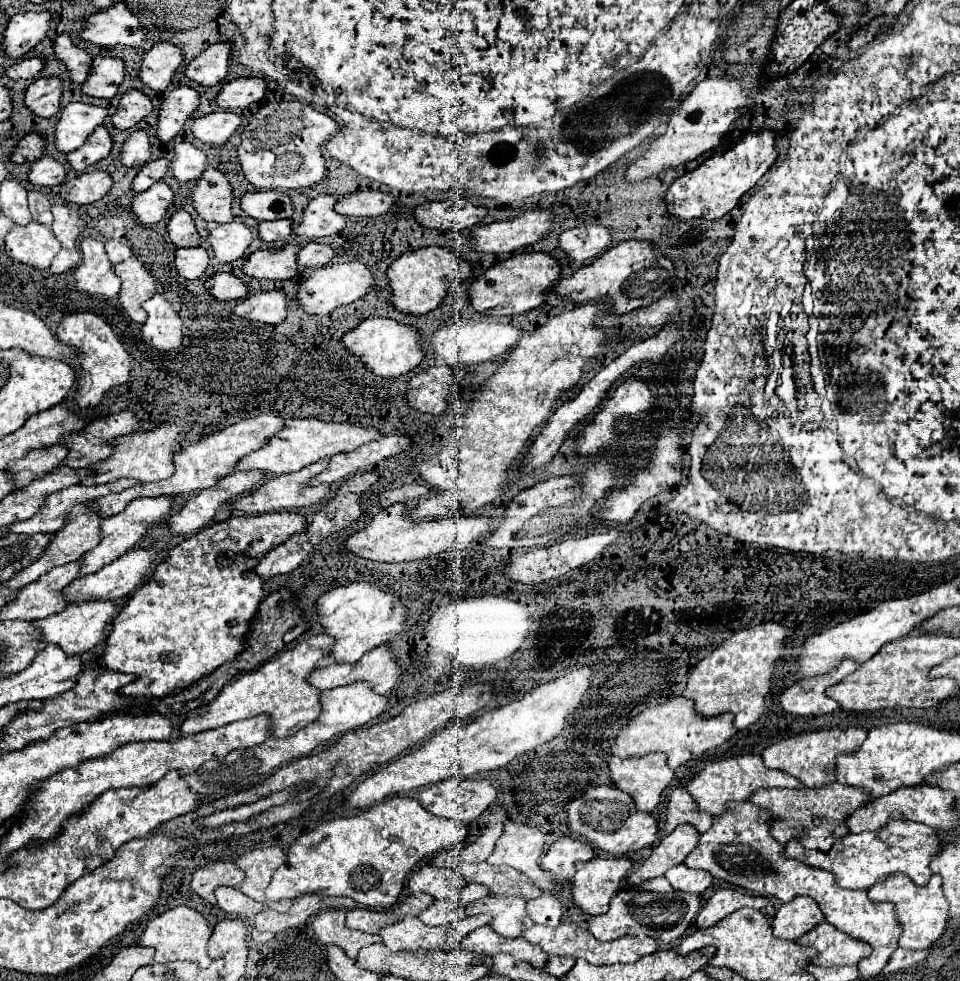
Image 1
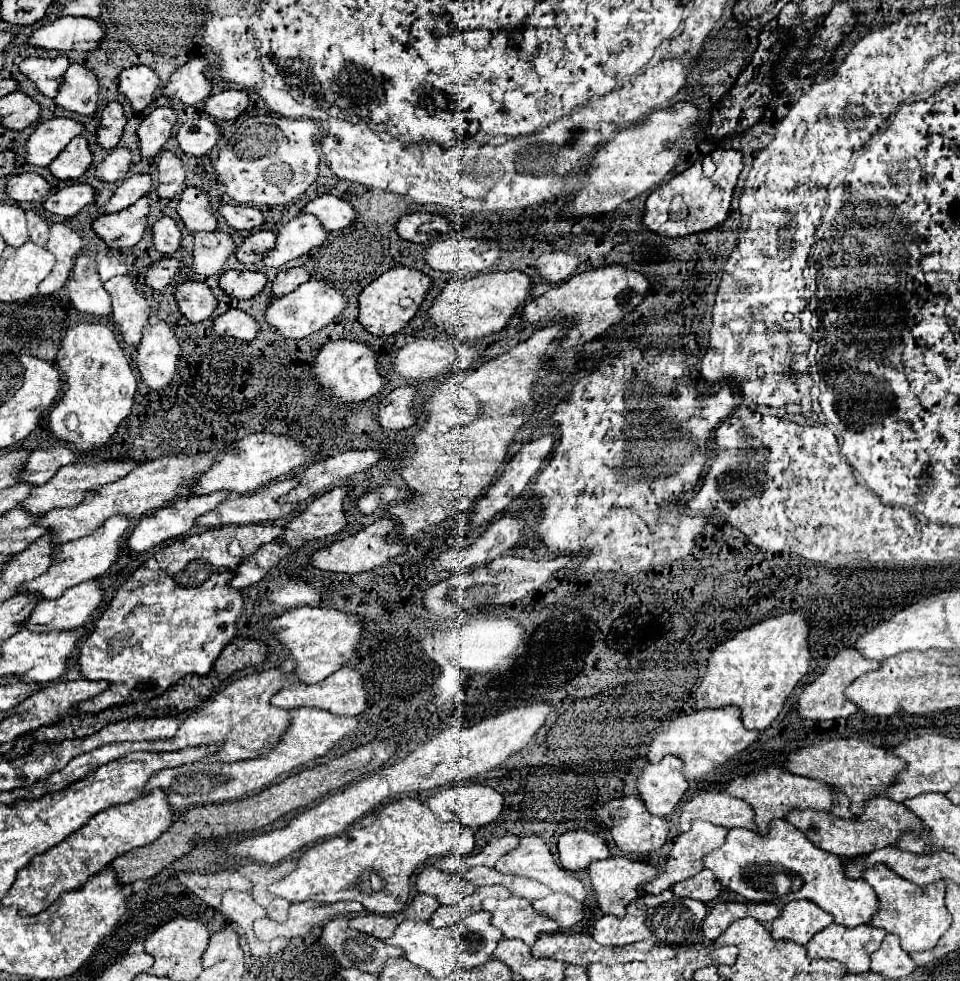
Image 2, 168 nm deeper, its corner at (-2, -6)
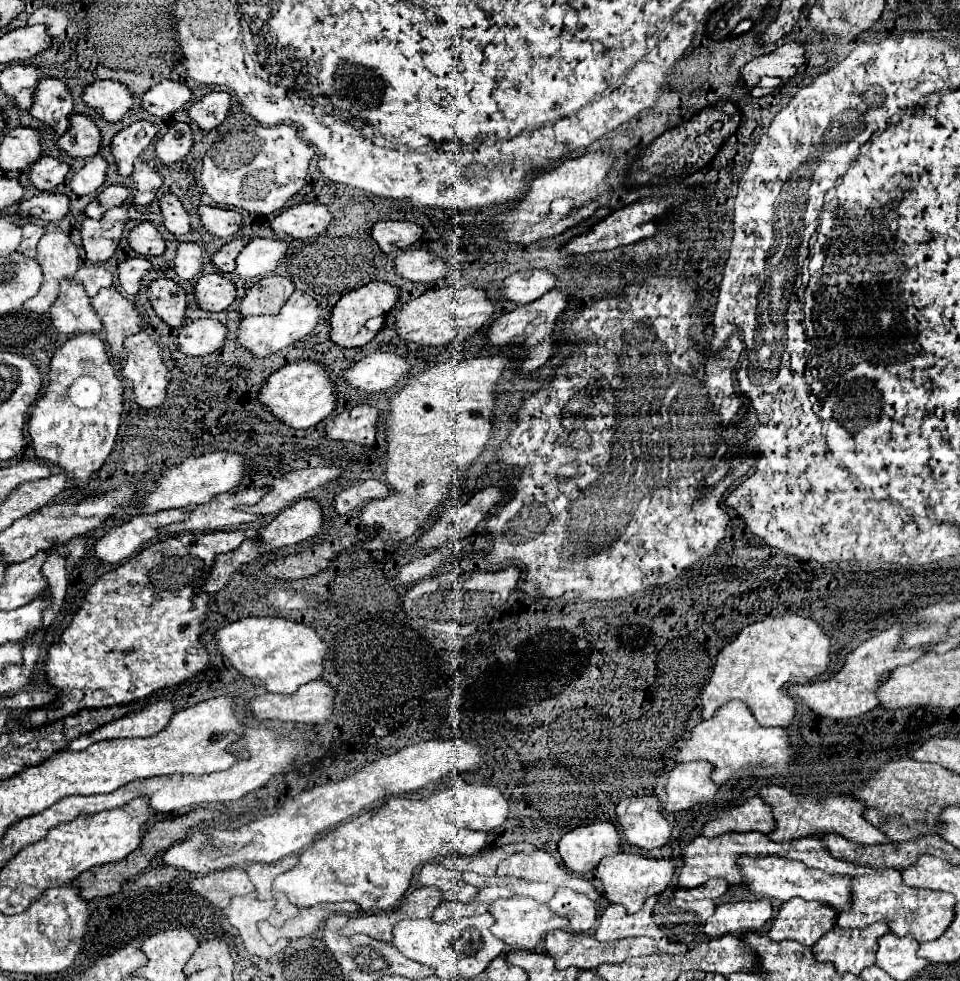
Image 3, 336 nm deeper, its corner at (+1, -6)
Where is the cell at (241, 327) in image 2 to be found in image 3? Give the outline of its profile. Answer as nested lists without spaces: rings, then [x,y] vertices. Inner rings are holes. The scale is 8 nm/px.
[[[193,320],[177,334],[177,350],[187,356],[205,356],[219,350],[227,328],[217,320]]]

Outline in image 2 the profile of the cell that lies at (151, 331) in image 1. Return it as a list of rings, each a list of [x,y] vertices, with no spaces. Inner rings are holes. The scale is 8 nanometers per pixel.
[[[156,314],[150,316],[148,326],[142,330],[138,344],[138,368],[142,380],[152,388],[160,390],[170,384],[180,356],[180,344],[170,324],[160,320]]]

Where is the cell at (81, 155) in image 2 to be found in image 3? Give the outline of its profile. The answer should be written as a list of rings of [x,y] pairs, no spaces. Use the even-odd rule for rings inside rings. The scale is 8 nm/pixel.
[[[41,156],[29,170],[29,182],[37,190],[51,190],[65,180],[67,172],[69,172],[69,164],[55,158]]]

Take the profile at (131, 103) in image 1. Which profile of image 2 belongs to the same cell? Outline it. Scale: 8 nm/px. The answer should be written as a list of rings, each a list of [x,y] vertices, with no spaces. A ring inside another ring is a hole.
[[[110,102],[104,112],[102,112],[102,120],[100,120],[100,130],[98,130],[98,142],[102,148],[110,150],[118,144],[124,128],[126,128],[126,114],[124,114],[124,106],[118,102]]]

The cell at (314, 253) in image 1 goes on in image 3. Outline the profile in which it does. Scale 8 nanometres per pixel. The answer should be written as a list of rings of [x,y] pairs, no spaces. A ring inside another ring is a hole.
[[[265,276],[255,286],[251,286],[245,298],[239,304],[239,312],[243,318],[275,314],[295,292],[295,286],[289,278],[283,276]]]

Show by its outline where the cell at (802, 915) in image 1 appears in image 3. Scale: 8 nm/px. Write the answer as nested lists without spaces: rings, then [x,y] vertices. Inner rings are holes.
[[[791,898],[783,902],[777,918],[769,930],[769,938],[775,942],[795,940],[805,946],[813,946],[827,930],[837,926],[837,912],[823,902],[805,902]]]

